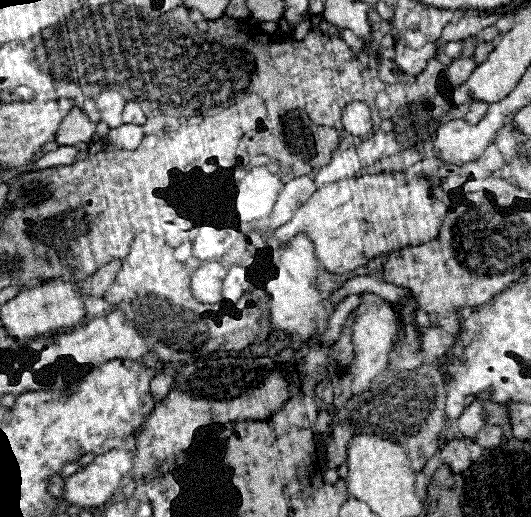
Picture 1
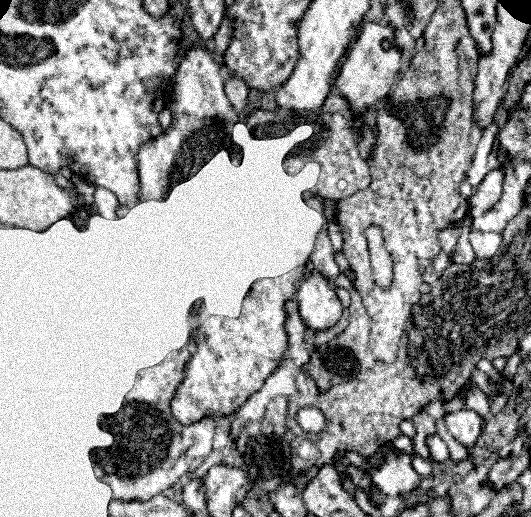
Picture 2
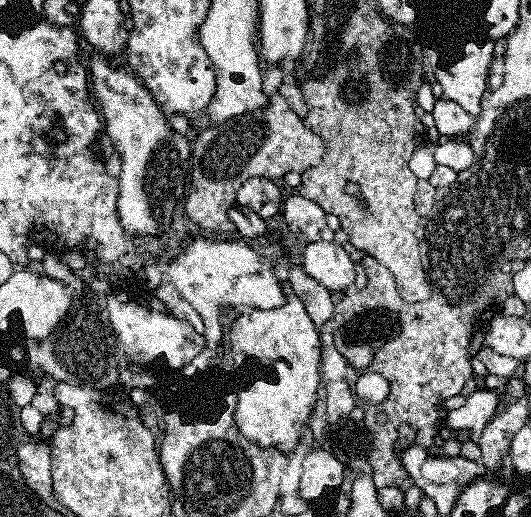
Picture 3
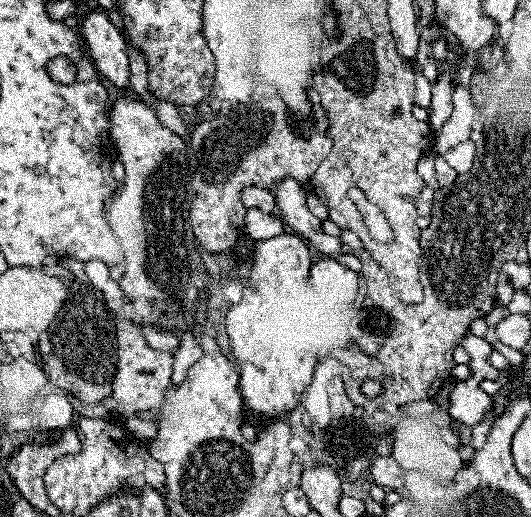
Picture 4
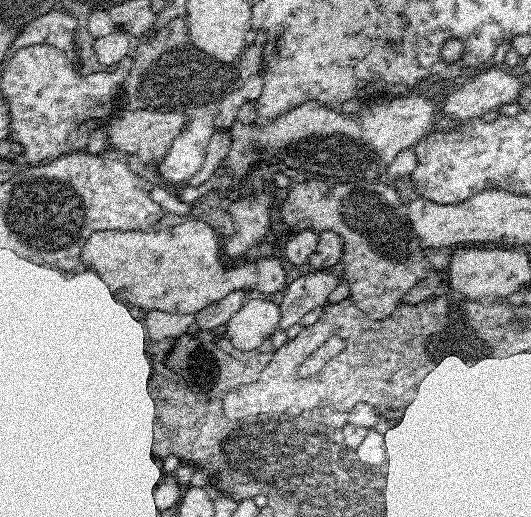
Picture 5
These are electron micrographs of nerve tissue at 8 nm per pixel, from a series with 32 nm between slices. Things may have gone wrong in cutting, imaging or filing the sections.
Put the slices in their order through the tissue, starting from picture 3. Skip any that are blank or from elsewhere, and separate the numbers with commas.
3, 1, 5, 2, 4

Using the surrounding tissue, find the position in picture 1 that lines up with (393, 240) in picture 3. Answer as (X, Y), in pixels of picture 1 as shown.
(210, 142)

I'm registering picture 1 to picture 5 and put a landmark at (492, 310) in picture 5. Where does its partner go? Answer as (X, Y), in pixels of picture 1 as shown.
(33, 272)

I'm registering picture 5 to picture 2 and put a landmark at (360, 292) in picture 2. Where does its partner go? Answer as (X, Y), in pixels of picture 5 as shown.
(275, 359)

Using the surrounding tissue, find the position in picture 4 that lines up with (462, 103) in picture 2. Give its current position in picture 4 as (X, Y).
(383, 37)

